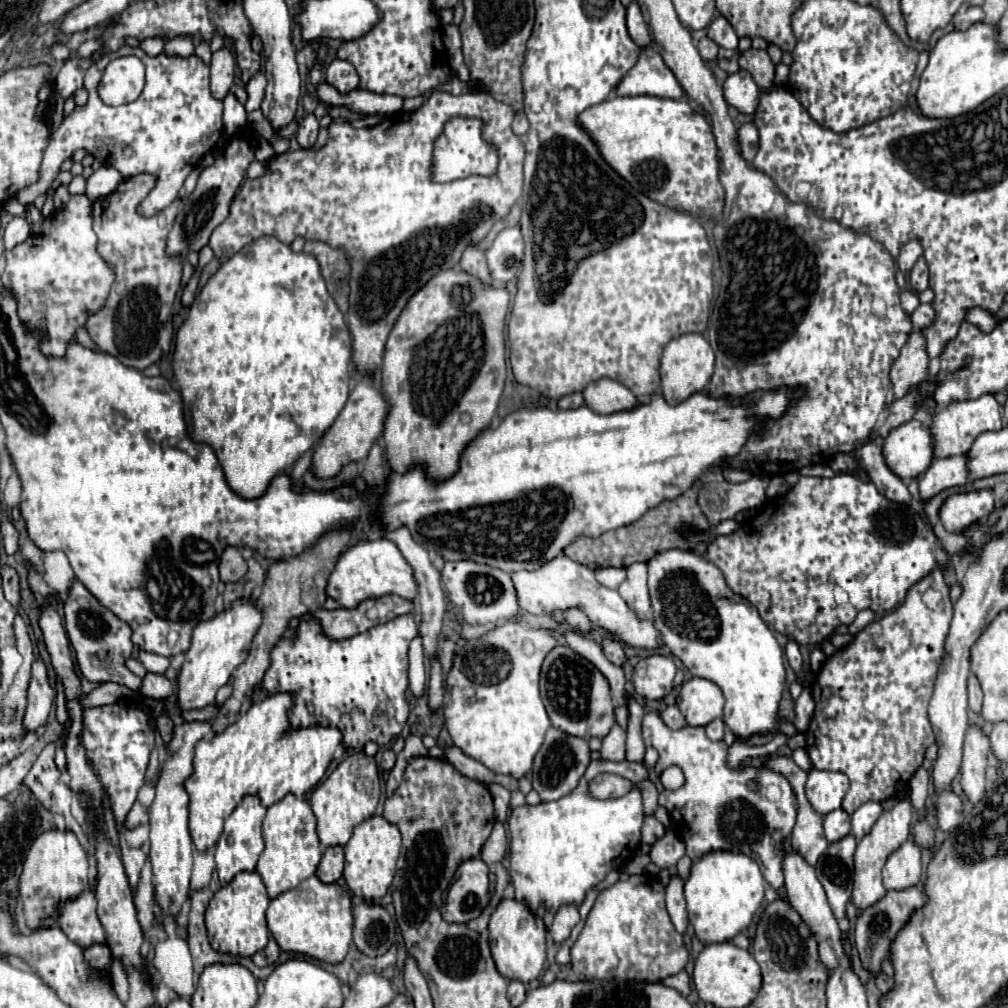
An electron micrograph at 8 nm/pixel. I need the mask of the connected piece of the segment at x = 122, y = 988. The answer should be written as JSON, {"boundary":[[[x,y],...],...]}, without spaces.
{"boundary":[[[112,960],[112,986],[114,986],[114,992],[118,994],[118,998],[126,1004],[128,1002],[128,980],[126,980],[126,972],[122,968],[120,962]]]}

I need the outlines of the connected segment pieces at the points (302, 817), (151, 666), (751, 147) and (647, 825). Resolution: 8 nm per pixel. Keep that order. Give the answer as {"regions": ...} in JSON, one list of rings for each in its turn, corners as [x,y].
{"regions":[[[[288,794],[280,802],[272,804],[266,812],[262,834],[266,848],[260,854],[256,872],[262,876],[270,900],[274,900],[282,892],[296,888],[304,878],[310,878],[320,864],[322,848],[316,834],[316,818],[308,800],[300,800]]],[[[140,652],[138,660],[144,664],[144,668],[148,672],[156,672],[156,674],[164,674],[166,668],[170,666],[170,658],[166,656],[160,656],[160,654],[152,654],[152,652]]],[[[752,122],[744,124],[738,128],[738,140],[740,140],[740,150],[742,152],[748,152],[748,162],[756,156],[758,152],[758,130]]],[[[650,814],[650,816],[644,818],[644,826],[642,826],[642,842],[654,844],[654,840],[660,838],[660,836],[664,836],[664,834],[666,834],[666,830],[664,830],[664,826],[656,820],[654,814]]]]}

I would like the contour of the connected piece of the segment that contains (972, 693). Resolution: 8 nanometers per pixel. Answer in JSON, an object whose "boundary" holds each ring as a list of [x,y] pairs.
{"boundary":[[[970,674],[970,678],[968,678],[968,706],[976,714],[980,712],[980,706],[982,706],[982,688],[980,688],[980,682],[974,674]]]}

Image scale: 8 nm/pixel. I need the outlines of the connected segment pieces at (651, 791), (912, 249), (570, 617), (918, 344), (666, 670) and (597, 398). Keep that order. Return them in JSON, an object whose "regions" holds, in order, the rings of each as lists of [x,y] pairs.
{"regions":[[[[642,782],[640,790],[644,794],[644,814],[650,814],[656,810],[658,806],[658,790],[652,782]]],[[[910,240],[908,244],[902,246],[900,256],[898,256],[898,268],[902,272],[910,272],[910,268],[916,264],[916,260],[922,256],[922,244],[918,240]]],[[[568,610],[566,622],[576,632],[592,632],[592,622],[588,620],[588,616],[582,610]]],[[[914,328],[908,336],[908,342],[900,350],[900,356],[890,368],[894,400],[904,398],[910,390],[928,380],[928,364],[930,358],[926,352],[926,336],[922,328]]],[[[648,656],[634,666],[632,682],[636,694],[646,700],[660,700],[672,690],[672,680],[676,674],[676,666],[668,656]]],[[[600,378],[600,382],[590,382],[584,388],[584,400],[590,410],[598,414],[614,414],[622,410],[632,410],[640,404],[640,400],[620,382],[612,382],[610,378]]]]}

